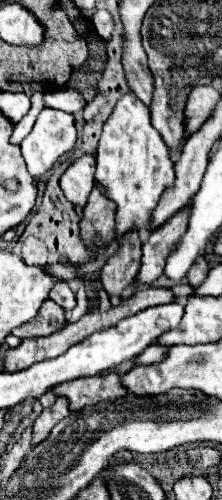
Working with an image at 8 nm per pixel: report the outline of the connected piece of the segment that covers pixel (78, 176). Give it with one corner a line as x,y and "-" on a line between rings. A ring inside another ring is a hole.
84,154
76,162
70,164
70,168
62,174
60,186
66,194
66,198
74,206
86,206
88,194
94,188
94,164
96,154

